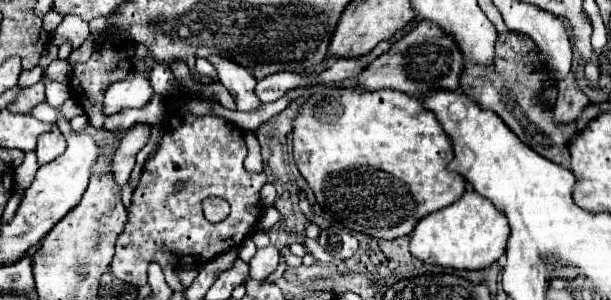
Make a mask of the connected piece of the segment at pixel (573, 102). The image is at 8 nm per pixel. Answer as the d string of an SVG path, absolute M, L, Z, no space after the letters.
M573 73L567 77L567 97L563 97L563 93L559 93L557 103L553 105L553 119L559 123L571 123L575 121L581 111L585 109L585 105L589 105L589 99L577 89L575 77Z

